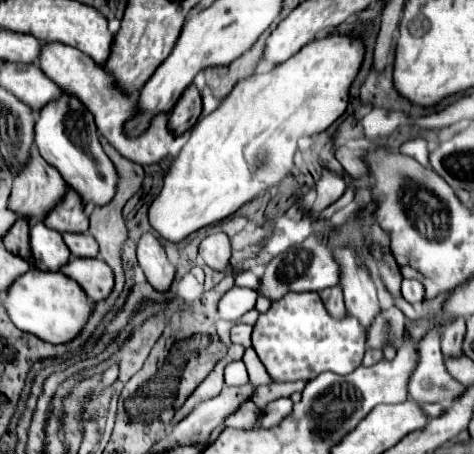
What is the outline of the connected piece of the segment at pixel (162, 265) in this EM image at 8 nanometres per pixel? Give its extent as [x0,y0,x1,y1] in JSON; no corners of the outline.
[137,233,175,293]

